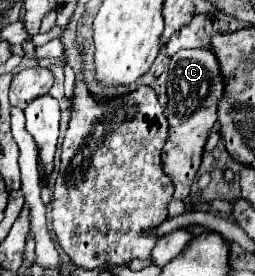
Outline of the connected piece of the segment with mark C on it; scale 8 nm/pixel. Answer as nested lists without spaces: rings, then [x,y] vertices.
[[[180,50],[172,56],[168,68],[168,138],[162,148],[162,170],[170,176],[174,184],[174,196],[184,200],[190,194],[190,186],[202,162],[204,144],[208,140],[210,128],[216,124],[216,106],[218,98],[224,92],[224,84],[220,78],[220,68],[216,56],[206,50]]]

